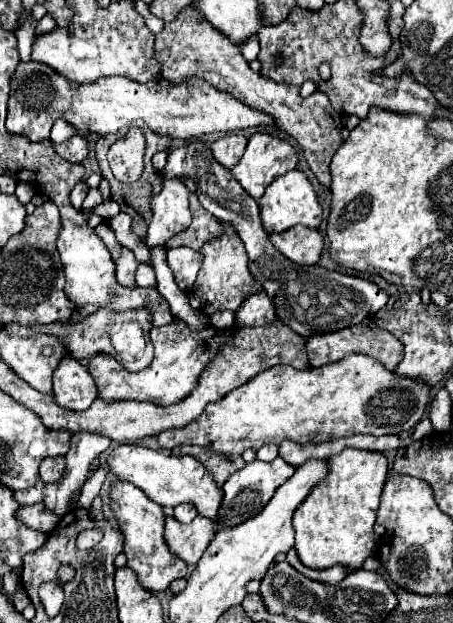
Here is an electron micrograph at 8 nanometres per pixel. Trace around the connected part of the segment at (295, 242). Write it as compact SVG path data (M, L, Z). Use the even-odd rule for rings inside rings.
M303 225L291 227L283 233L271 233L271 243L293 263L297 265L313 265L319 261L323 251L323 237L317 229L309 229Z

